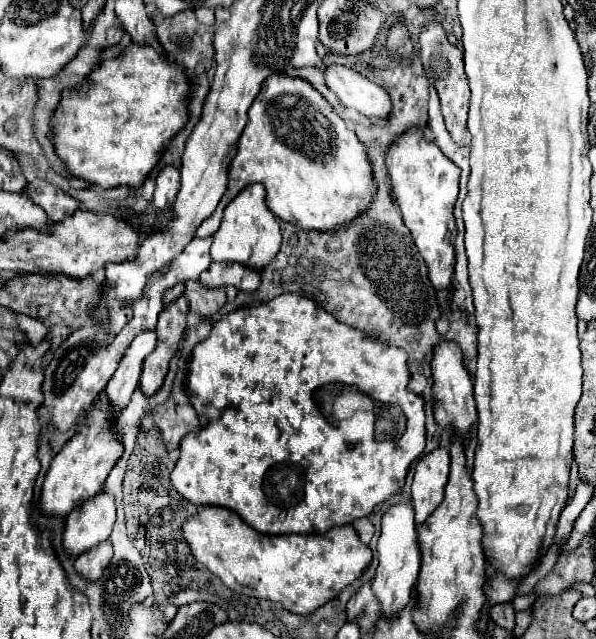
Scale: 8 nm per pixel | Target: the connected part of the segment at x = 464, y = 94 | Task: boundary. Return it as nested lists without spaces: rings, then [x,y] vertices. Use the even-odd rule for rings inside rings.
[[[427,24],[419,38],[419,58],[423,68],[441,98],[441,110],[449,134],[457,144],[467,142],[467,112],[469,112],[469,84],[463,70],[463,50],[447,40],[445,30],[439,24]]]

